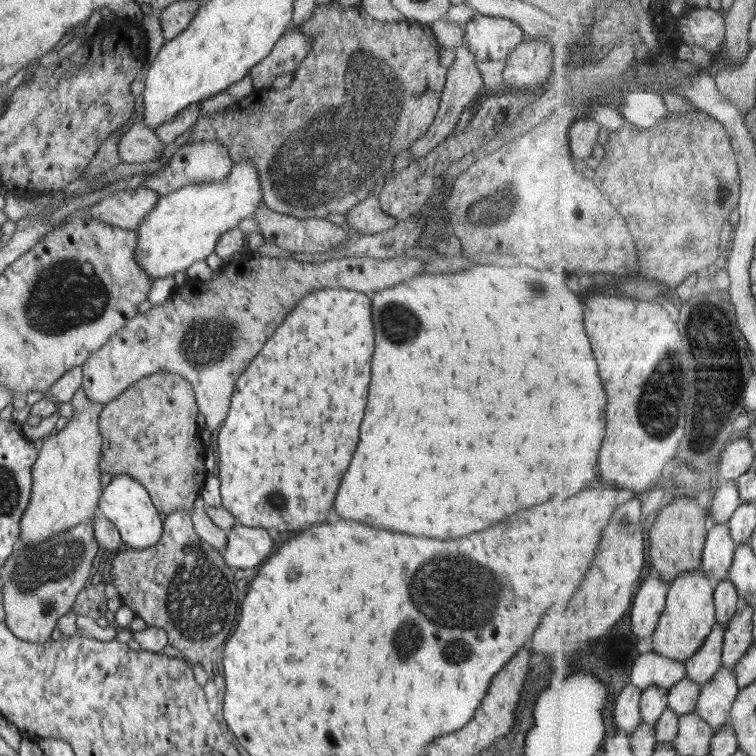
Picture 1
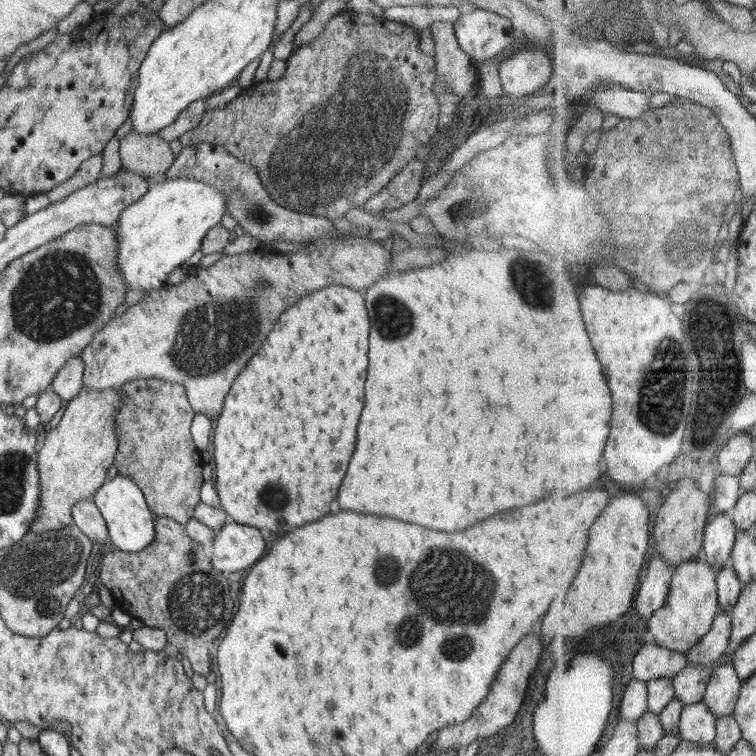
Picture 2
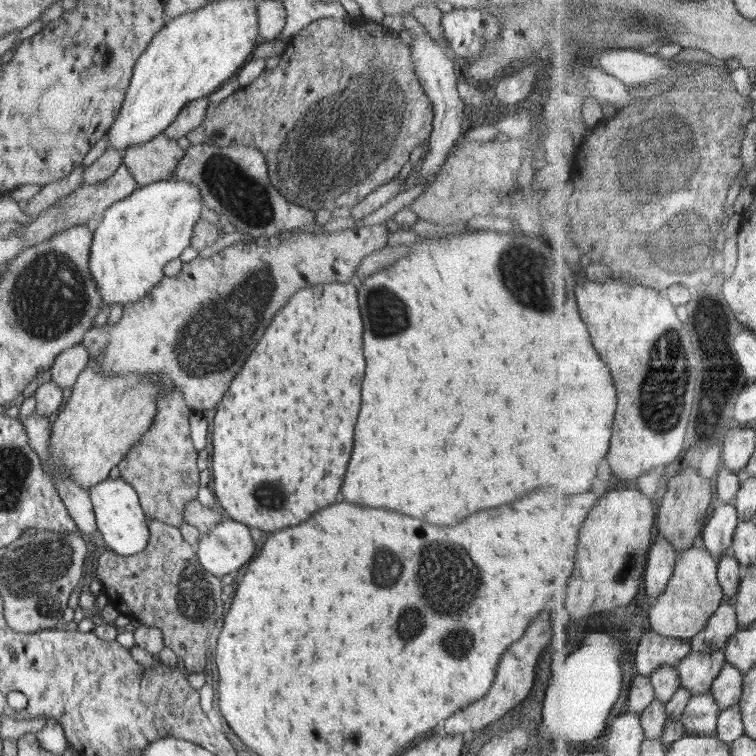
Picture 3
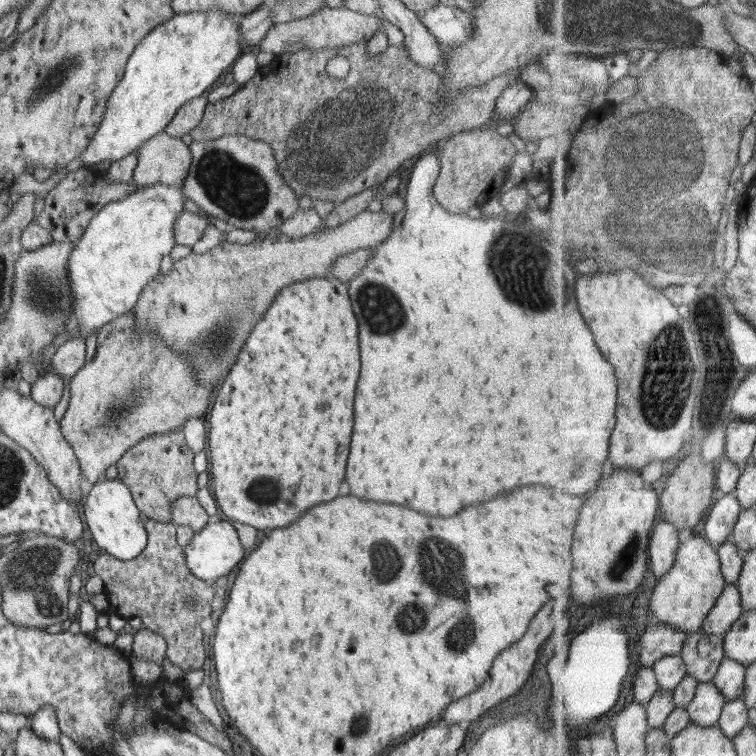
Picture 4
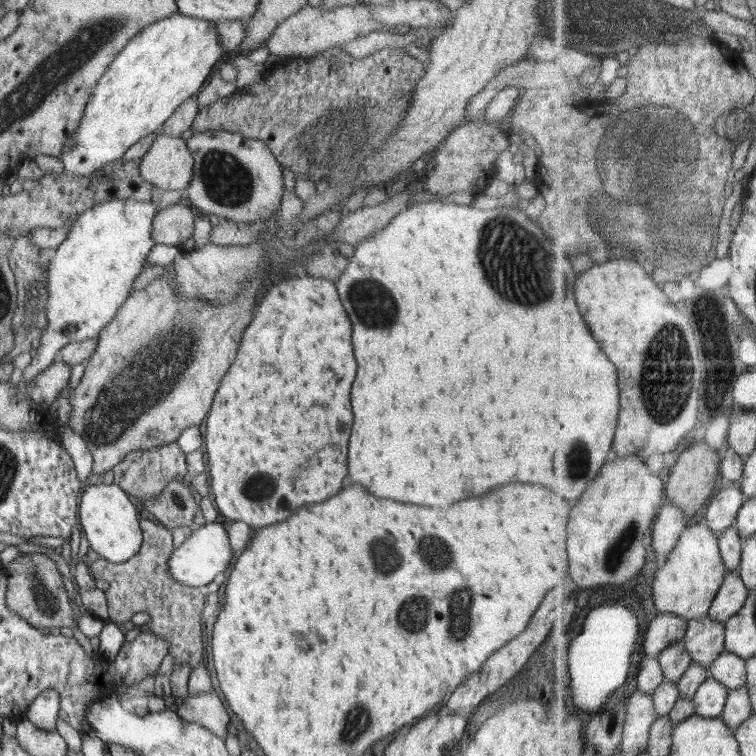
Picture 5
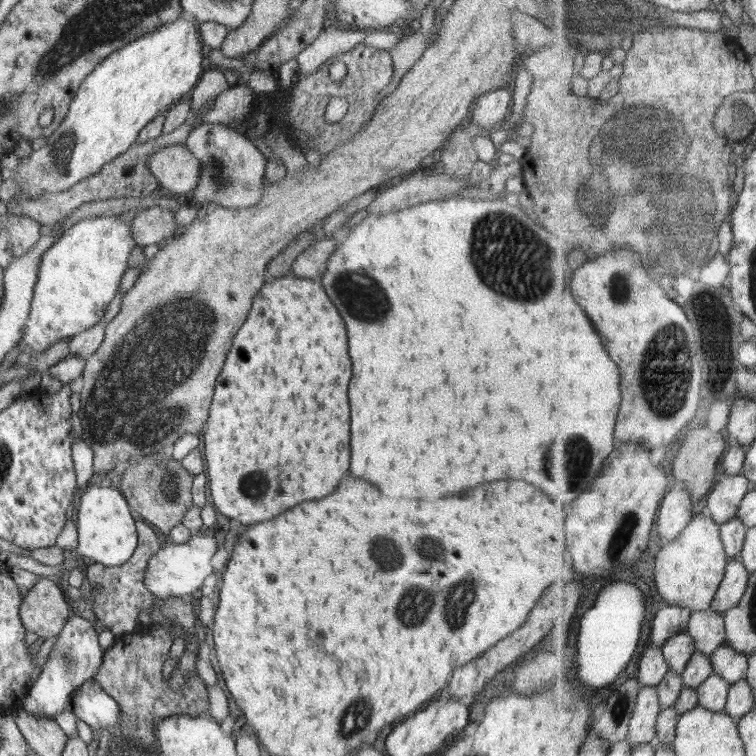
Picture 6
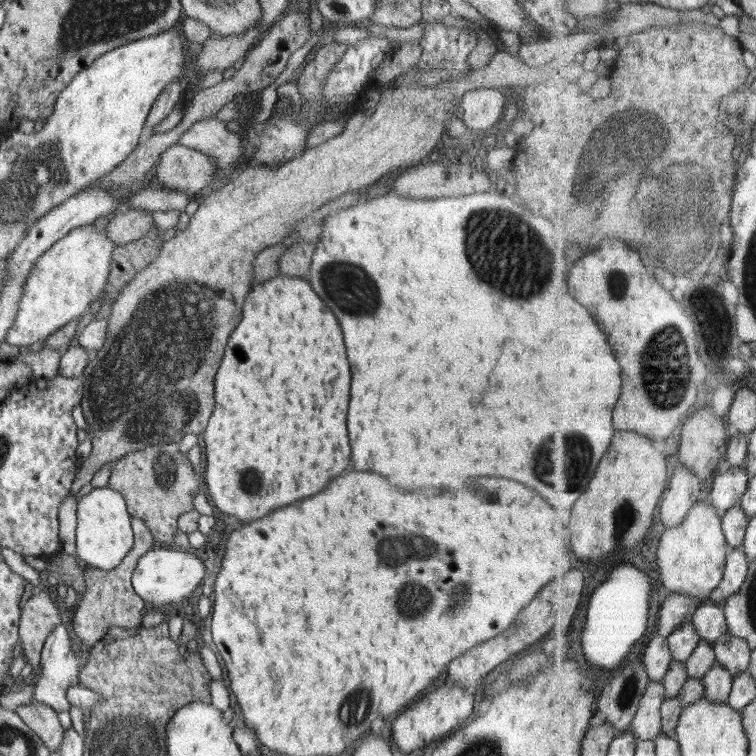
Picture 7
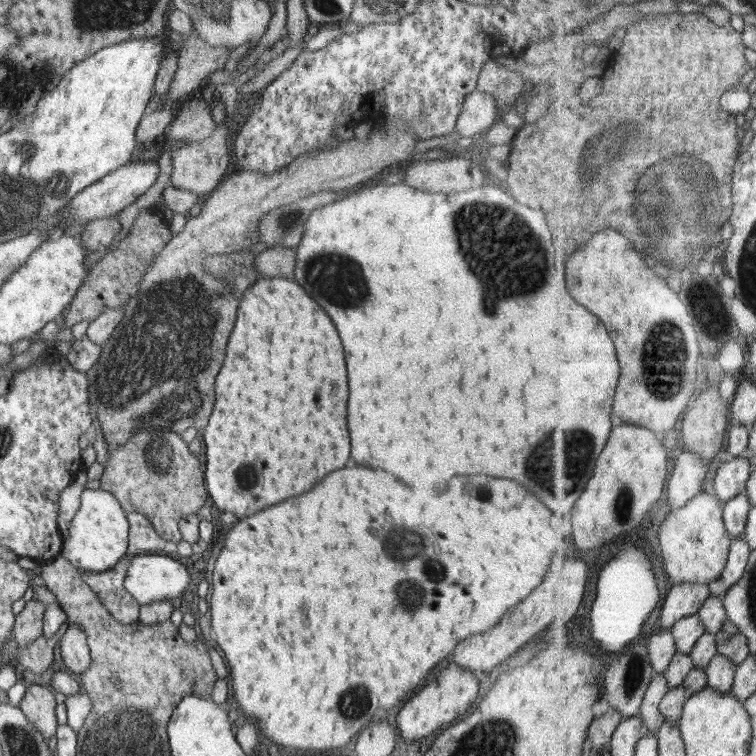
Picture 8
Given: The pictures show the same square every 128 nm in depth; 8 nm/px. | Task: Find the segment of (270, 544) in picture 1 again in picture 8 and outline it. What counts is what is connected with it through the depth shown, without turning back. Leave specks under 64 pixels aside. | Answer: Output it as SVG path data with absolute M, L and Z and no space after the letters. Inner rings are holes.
M170 553L142 554L131 560L124 586L142 605L178 598L191 580L188 568Z

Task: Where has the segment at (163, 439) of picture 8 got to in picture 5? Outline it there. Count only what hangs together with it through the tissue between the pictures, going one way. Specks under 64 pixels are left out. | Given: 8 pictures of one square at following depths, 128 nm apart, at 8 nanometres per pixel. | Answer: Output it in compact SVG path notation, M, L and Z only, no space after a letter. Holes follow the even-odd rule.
M174 478L167 482L160 494L152 496L148 501L142 501L142 505L165 527L192 527L198 513L198 504L191 492L192 489L186 486L183 480Z

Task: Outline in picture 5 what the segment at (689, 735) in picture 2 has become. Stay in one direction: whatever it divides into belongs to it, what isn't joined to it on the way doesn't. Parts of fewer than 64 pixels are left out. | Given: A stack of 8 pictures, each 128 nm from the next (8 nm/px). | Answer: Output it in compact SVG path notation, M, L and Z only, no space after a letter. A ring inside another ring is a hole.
M711 676L700 687L699 693L694 698L697 711L708 718L723 717L728 708L730 693L731 688L727 684Z

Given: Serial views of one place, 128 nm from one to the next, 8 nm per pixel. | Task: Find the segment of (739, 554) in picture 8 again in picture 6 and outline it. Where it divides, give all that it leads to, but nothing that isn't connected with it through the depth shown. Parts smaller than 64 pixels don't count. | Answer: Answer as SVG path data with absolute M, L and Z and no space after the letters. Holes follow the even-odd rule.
M742 558L730 561L727 577L713 603L713 609L727 613L740 605L748 592L753 573Z

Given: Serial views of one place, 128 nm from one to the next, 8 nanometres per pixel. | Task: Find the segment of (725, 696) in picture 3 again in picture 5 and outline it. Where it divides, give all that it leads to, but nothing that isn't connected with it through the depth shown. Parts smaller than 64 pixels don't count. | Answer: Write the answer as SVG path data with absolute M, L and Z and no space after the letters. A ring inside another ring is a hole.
M729 651L711 666L710 674L731 689L749 685L748 659Z

